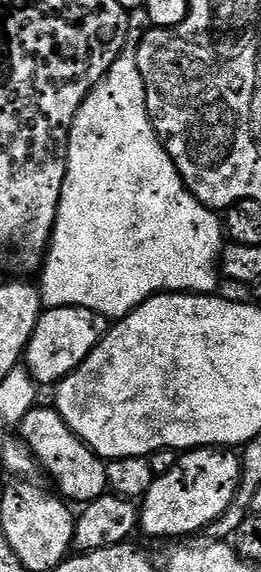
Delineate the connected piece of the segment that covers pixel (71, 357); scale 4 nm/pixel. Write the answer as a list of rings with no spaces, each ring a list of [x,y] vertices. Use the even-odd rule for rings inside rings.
[[[64,305],[58,309],[45,309],[39,323],[29,340],[23,358],[24,368],[38,386],[56,386],[69,373],[74,373],[78,367],[91,355],[91,351],[109,331],[110,322],[99,313],[93,313],[83,307]]]

